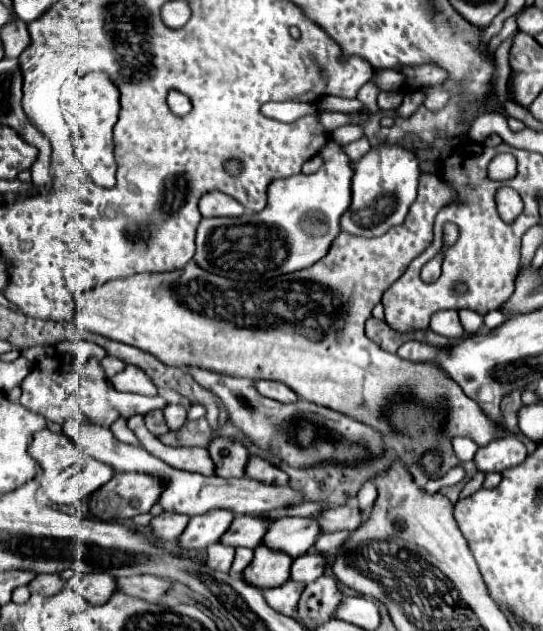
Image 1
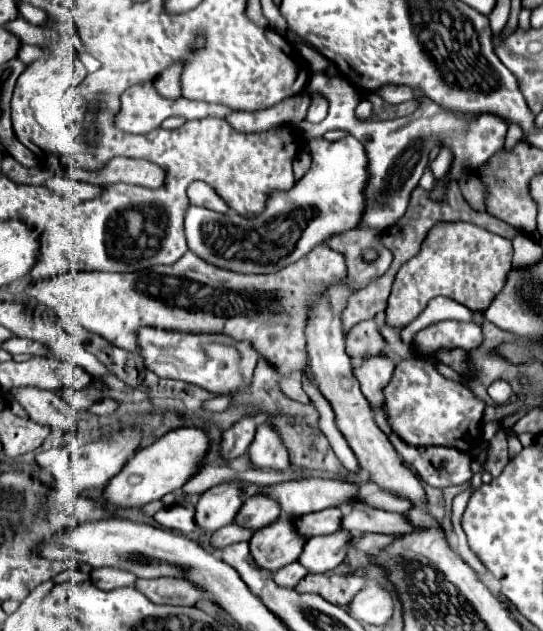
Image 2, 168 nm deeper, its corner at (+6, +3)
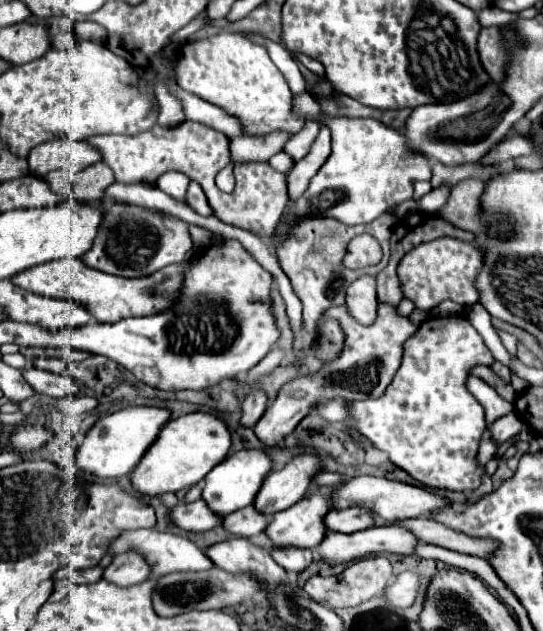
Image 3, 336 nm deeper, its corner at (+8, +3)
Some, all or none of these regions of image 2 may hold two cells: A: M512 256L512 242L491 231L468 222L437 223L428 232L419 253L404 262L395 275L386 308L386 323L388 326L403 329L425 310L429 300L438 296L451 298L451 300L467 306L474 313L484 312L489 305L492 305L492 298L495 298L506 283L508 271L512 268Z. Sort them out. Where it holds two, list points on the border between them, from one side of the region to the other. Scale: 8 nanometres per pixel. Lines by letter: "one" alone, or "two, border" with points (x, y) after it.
A: one

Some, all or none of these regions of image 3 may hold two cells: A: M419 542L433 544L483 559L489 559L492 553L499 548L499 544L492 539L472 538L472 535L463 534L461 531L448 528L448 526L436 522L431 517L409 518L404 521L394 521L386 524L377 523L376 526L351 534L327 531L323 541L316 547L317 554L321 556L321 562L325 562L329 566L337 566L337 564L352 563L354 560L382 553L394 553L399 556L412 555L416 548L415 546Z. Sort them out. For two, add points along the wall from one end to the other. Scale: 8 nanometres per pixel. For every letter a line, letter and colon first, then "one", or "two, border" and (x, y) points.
A: two, border (391, 524), (405, 526), (420, 541)

